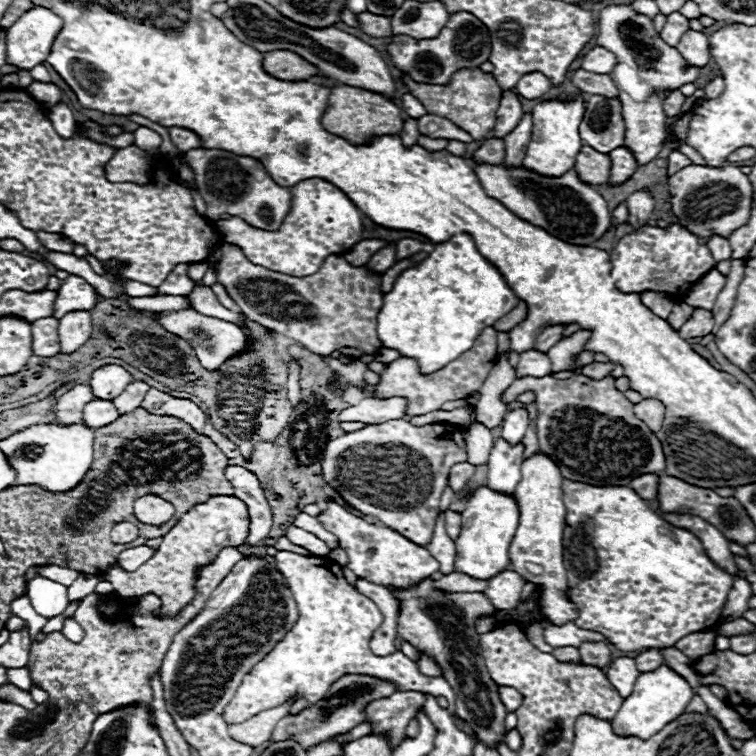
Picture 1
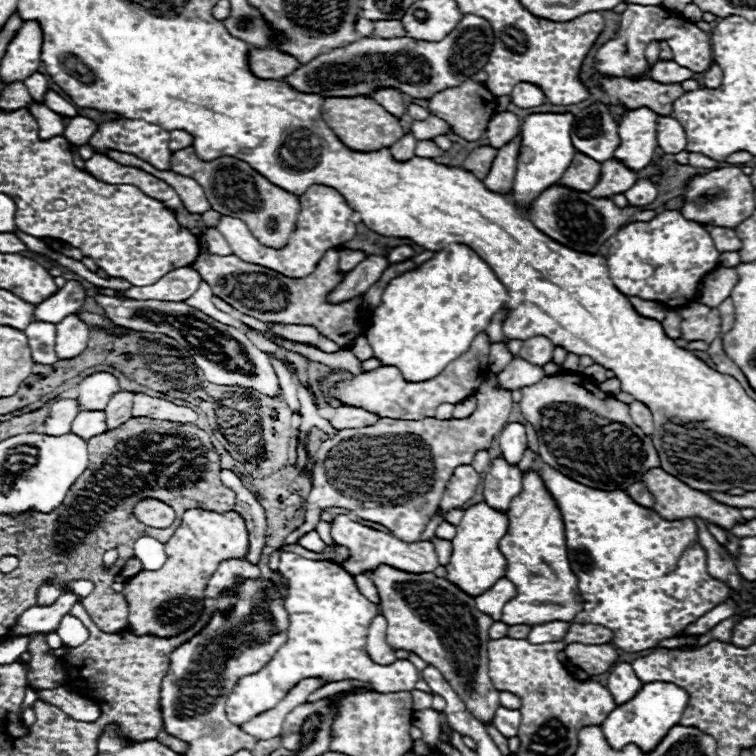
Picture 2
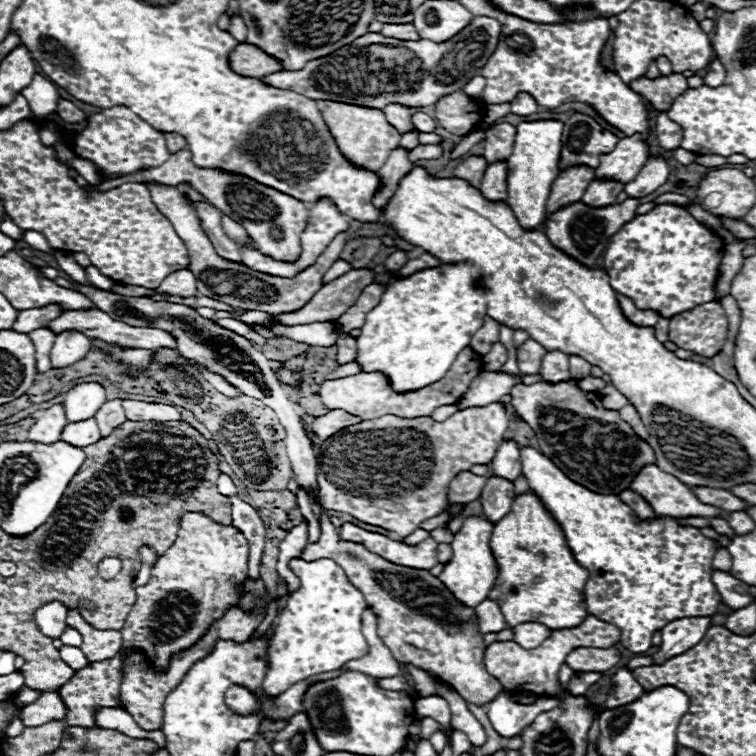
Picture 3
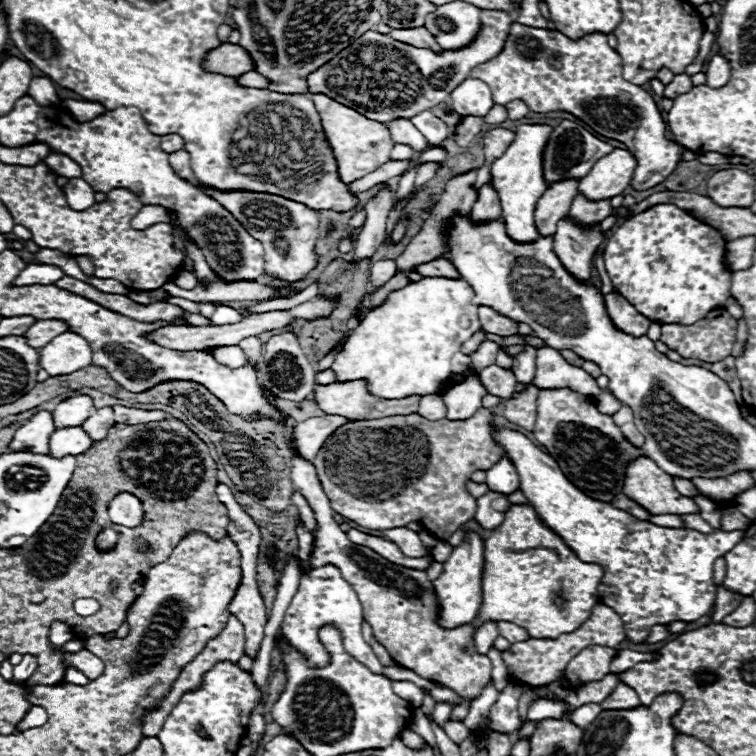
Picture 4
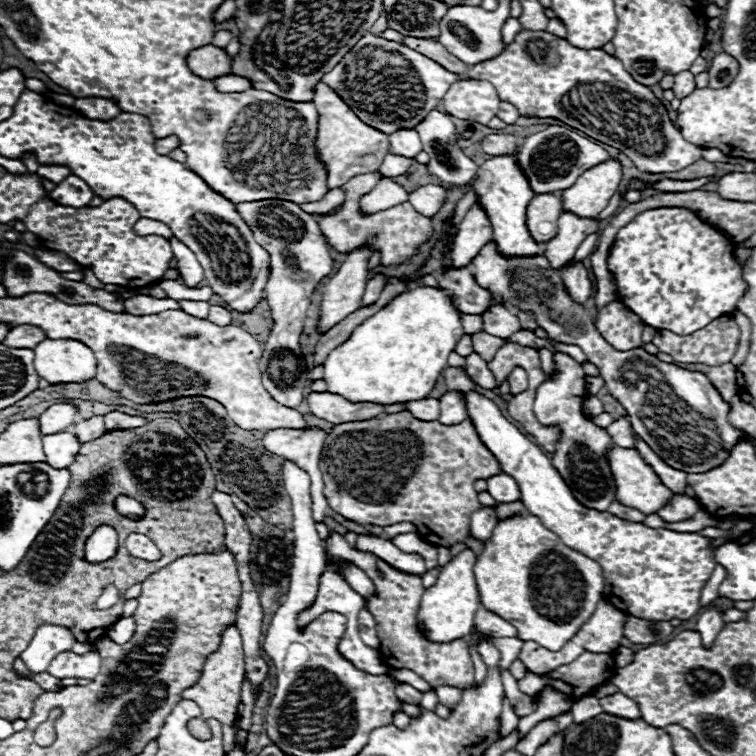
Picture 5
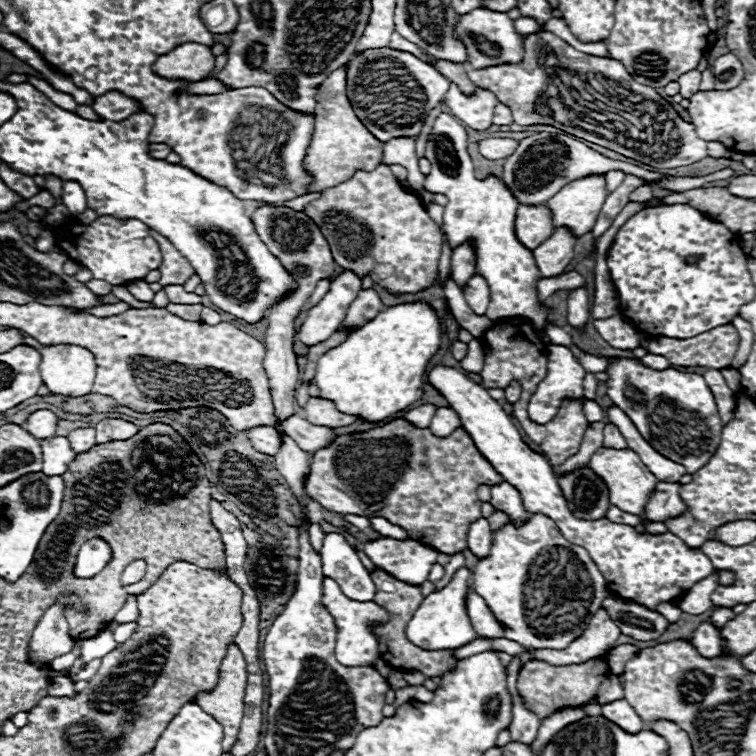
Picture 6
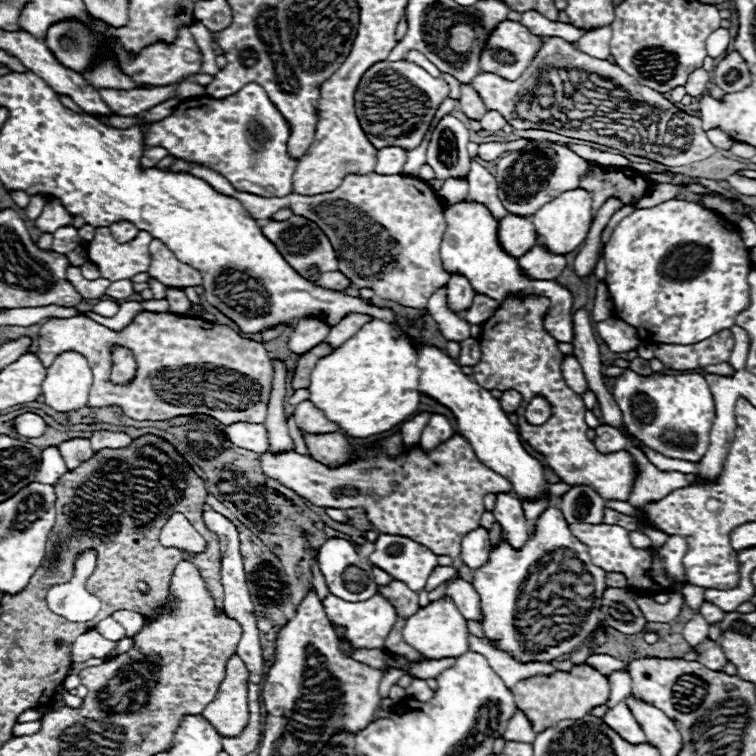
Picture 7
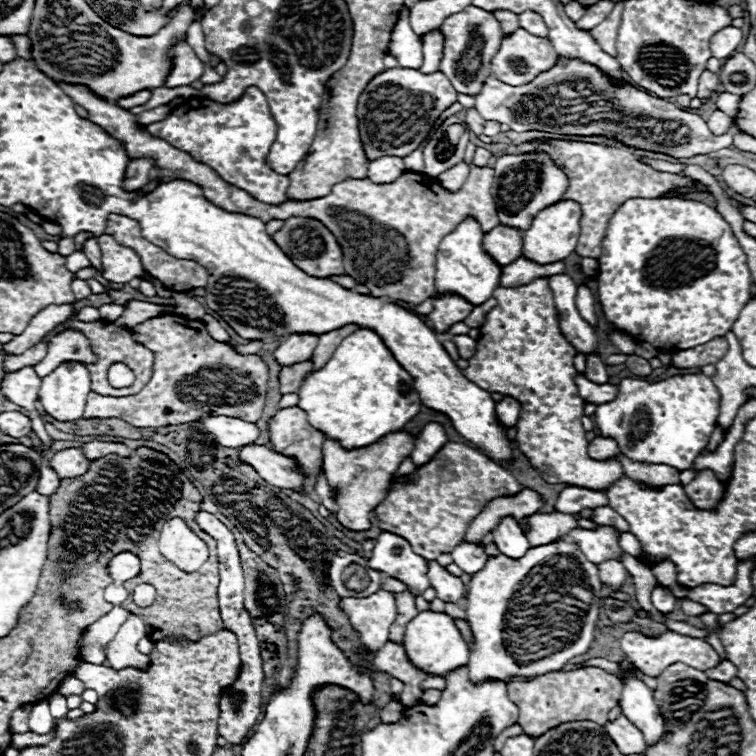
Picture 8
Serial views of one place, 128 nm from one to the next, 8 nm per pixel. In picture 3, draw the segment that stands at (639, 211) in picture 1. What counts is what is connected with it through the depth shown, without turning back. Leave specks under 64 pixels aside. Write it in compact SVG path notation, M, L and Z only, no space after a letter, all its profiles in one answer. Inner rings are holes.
M650 152L646 166L638 172L638 176L630 184L624 186L624 192L632 198L648 196L650 192L654 192L668 180L668 174L670 174L670 166L668 166L666 158Z

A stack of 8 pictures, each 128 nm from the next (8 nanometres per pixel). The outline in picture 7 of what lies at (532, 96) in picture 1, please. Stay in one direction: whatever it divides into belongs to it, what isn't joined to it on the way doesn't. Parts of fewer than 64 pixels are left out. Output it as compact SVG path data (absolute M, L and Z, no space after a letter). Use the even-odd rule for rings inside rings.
M490 110L490 112L486 112L484 114L484 118L482 118L482 130L488 130L488 132L496 132L496 130L502 130L504 128L504 124L506 124L506 120L498 114L498 112L494 112L494 110Z

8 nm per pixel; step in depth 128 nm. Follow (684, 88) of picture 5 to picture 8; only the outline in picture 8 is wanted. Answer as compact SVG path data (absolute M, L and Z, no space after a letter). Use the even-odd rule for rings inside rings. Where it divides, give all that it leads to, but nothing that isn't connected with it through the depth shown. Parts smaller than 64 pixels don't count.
M710 70L702 72L698 84L700 84L698 86L698 98L712 98L720 90L720 78L718 78L718 74L714 74Z

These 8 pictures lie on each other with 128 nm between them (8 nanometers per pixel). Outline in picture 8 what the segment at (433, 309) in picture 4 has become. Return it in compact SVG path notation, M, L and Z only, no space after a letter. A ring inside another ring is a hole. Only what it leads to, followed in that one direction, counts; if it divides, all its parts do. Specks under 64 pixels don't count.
M358 328L342 340L326 366L304 380L298 396L298 408L306 412L308 424L326 438L340 442L344 450L378 442L410 422L422 406L412 376L396 362L380 336L368 328Z

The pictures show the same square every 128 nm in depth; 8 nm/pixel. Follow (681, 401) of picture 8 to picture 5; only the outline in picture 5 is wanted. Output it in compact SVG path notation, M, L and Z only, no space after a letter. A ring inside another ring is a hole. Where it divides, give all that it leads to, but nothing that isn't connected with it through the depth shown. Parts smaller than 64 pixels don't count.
M490 240L486 248L482 248L482 252L472 260L470 270L484 288L490 288L494 300L508 302L514 312L532 310L538 326L542 326L552 338L580 346L590 358L590 362L600 370L600 376L606 380L610 396L626 408L634 430L666 464L692 474L716 468L726 460L726 454L730 454L730 448L738 442L742 432L728 424L726 416L730 406L726 406L726 402L710 384L710 380L702 372L690 372L678 368L676 364L660 362L656 356L644 352L644 348L628 352L614 350L592 324L590 312L584 306L574 304L572 298L566 294L560 272L550 268L544 254L508 260L498 254L496 244ZM674 396L684 400L688 406L692 406L692 410L696 410L704 418L712 420L718 428L720 440L704 440L704 436L674 438Z

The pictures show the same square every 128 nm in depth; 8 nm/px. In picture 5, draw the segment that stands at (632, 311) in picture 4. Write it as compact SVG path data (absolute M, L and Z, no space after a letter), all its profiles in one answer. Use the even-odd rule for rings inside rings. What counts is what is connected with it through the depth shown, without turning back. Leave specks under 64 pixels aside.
M622 302L610 304L610 308L596 314L598 332L602 332L604 340L612 344L616 350L632 350L642 346L642 328L644 322L630 312Z

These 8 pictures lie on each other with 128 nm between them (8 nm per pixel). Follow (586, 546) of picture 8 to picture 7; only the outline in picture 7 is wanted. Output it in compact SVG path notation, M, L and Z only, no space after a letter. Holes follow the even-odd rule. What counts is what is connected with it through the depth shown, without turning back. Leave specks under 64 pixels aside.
M570 524L570 532L572 532L582 544L588 546L590 560L592 560L596 566L600 566L600 568L606 570L606 572L622 572L622 574L626 574L630 588L634 588L636 592L646 592L646 594L668 592L668 590L670 590L670 582L668 582L668 578L666 578L666 572L668 572L670 576L676 576L676 578L678 578L678 574L682 574L682 578L678 578L678 580L684 582L682 556L684 556L684 552L686 552L686 540L684 540L682 536L670 536L662 550L636 550L636 548L632 548L632 544L630 544L628 532L626 532L622 526L616 526L616 524Z

